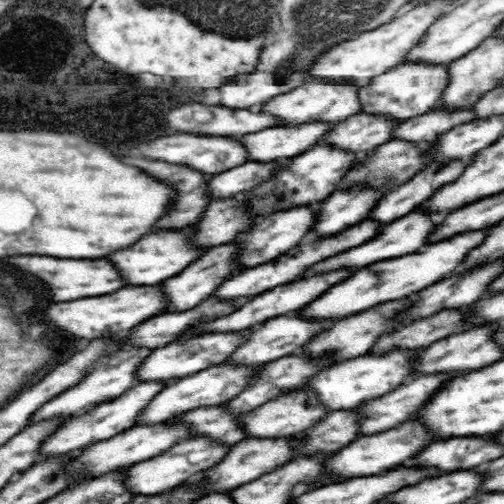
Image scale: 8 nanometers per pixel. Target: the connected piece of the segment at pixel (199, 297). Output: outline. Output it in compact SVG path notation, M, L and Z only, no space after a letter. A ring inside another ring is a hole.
M227 243L226 246L216 246L216 248L210 248L204 256L200 256L196 262L188 264L178 276L172 276L164 282L160 282L162 286L162 292L164 292L164 298L168 300L168 306L166 310L176 310L176 312L182 312L182 310L190 310L194 306L198 306L204 298L208 298L214 288L228 276L234 274L234 270L240 270L232 264L234 260L234 254L236 254L237 244Z

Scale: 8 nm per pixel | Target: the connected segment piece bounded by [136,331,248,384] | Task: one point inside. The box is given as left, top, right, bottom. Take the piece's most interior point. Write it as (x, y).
(180, 359)

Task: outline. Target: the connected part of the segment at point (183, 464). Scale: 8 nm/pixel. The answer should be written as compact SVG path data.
M196 436L180 441L172 446L168 452L144 462L138 462L125 469L125 487L136 495L156 495L174 489L176 486L195 478L196 474L204 469L219 463L230 447L220 445L211 438Z

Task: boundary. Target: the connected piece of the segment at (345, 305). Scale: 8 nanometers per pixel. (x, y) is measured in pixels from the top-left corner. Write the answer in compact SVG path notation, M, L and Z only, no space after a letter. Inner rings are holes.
M478 230L464 232L450 240L426 246L426 252L420 252L420 254L407 254L400 258L374 262L366 268L356 270L348 280L338 282L336 286L328 288L320 298L310 301L306 308L291 315L308 321L338 321L368 311L384 302L410 297L424 287L450 276L461 263L461 260L458 260L458 254L462 254L462 250L466 250L466 246L474 246L474 242L478 242Z

